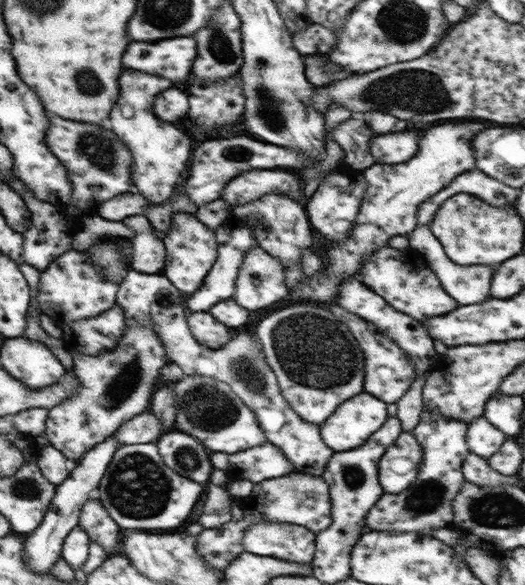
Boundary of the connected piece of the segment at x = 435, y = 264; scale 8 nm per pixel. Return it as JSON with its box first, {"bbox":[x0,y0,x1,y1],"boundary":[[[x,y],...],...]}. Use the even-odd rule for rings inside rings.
{"bbox":[408,225,495,305],"boundary":[[[420,225],[414,228],[414,231],[408,235],[410,241],[410,248],[416,251],[420,251],[430,269],[438,275],[440,283],[444,288],[444,291],[452,299],[458,301],[458,305],[474,305],[474,303],[482,303],[491,298],[491,285],[492,285],[492,276],[494,275],[495,267],[486,267],[486,265],[470,265],[470,267],[460,267],[452,261],[441,244],[439,244],[438,239],[432,235],[430,227],[428,225]]]}

